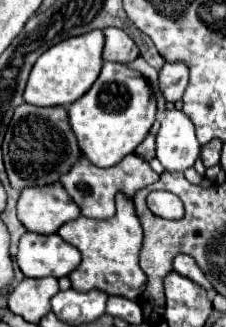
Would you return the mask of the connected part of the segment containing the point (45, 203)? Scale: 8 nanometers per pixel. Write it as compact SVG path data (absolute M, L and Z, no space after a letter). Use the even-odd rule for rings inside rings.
M59 181L45 187L23 189L17 203L19 221L27 231L39 235L57 233L63 223L77 219L79 215L79 207L71 201Z

